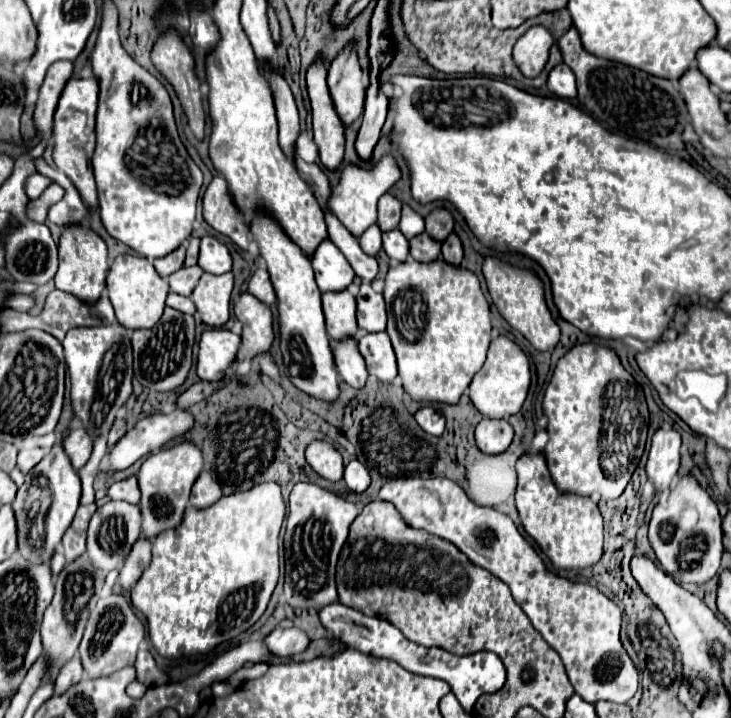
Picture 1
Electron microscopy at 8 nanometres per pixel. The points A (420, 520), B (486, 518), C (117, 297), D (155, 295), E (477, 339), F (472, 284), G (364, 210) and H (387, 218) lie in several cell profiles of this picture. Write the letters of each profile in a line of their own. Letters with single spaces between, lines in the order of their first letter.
A B
C D
E F
G
H

